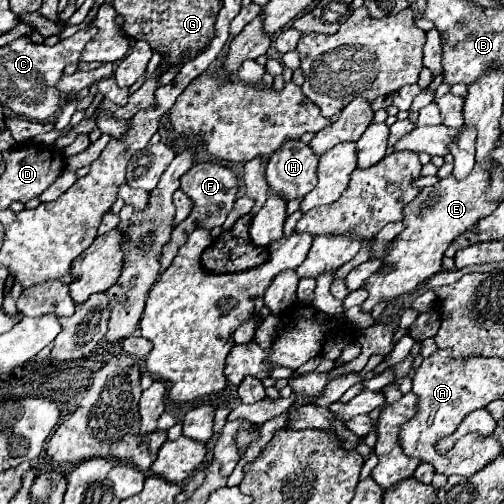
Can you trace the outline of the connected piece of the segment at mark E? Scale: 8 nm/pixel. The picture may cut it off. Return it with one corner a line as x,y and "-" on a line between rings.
476,164
476,168
464,178
458,180
454,176
442,178
438,184
424,188
406,208
404,208
404,224
406,230
392,240
392,248
384,262
394,264
394,272
382,274
380,270
370,276
364,284
364,288
370,292
368,300
362,304
364,312
370,312
374,304
378,302
390,302
400,294
406,294
414,290
420,282
428,280
436,272
440,272
440,260
444,258
444,252
448,246
464,232
476,232
478,220
488,216
492,210
498,208
500,200
488,202
484,200
484,192
488,190
490,184
490,172
482,166

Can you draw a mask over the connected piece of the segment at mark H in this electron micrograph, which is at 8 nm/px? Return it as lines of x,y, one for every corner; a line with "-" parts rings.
286,140
270,158
268,158
268,168
266,168
266,180
270,184
272,192
278,192
286,200
294,198
304,198
318,182
316,178
316,168
318,168
318,156
312,152
308,144
302,140

